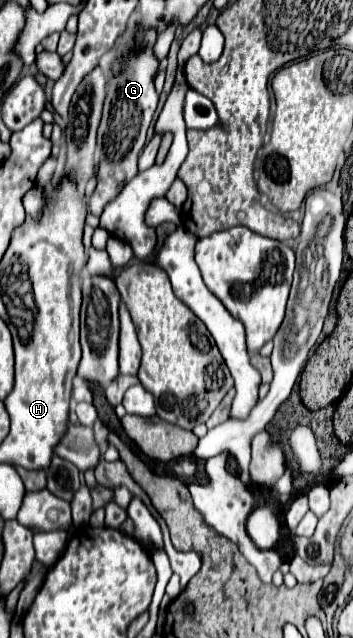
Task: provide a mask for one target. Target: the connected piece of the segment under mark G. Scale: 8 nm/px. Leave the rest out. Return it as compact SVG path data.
M130 22L124 32L114 42L108 52L108 84L106 84L106 100L102 108L102 118L98 126L98 142L102 144L102 154L98 160L96 172L96 190L90 198L90 212L100 216L104 204L108 204L124 182L138 174L136 160L146 144L146 132L152 122L152 114L156 112L158 92L154 88L154 76L158 70L158 58L154 56L154 42L158 32L154 28L142 30L138 22Z

